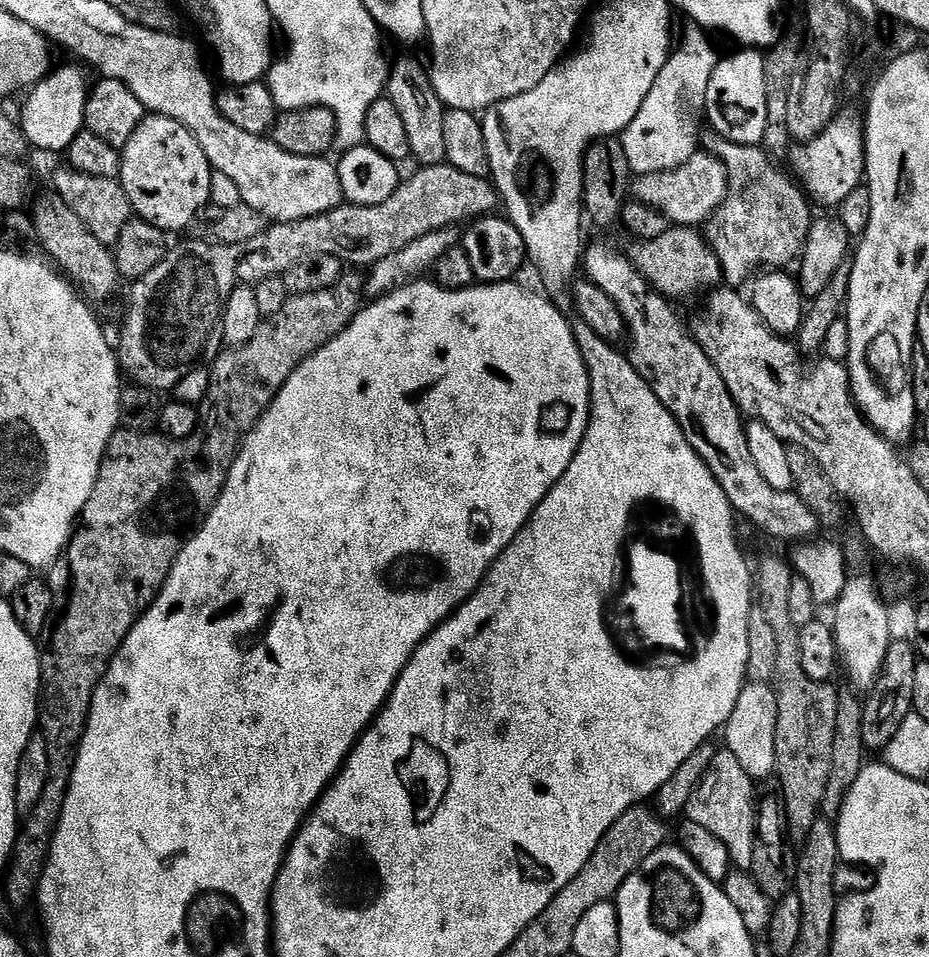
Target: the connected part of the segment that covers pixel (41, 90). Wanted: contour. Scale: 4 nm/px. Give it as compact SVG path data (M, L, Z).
M58 68L49 71L48 75L23 97L24 109L18 112L18 119L33 149L41 148L44 152L64 154L76 135L85 131L84 115L90 80L76 68Z

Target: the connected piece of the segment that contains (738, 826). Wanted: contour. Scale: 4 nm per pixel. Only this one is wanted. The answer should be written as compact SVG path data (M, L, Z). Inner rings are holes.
M727 750L717 751L714 762L710 762L710 770L702 778L702 782L690 794L690 802L686 813L687 819L698 822L705 830L710 830L714 838L719 838L722 846L730 854L733 865L740 870L748 870L752 867L754 858L754 842L756 841L756 810L758 807L757 785L742 770L738 758Z

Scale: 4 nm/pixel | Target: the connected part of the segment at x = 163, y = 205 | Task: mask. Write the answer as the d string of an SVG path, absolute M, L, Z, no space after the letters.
M148 114L120 153L118 179L139 219L175 234L191 229L197 214L208 207L212 173L202 146L186 125L169 116Z

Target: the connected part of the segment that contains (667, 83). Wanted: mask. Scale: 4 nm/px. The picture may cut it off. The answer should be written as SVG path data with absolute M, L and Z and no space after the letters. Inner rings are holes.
M691 22L685 25L684 37L681 40L679 37L678 43L671 49L666 66L658 70L658 78L654 78L650 94L646 94L638 114L634 114L634 122L630 122L622 133L628 166L636 176L674 170L685 164L698 150L698 136L696 140L692 133L692 127L696 124L692 104L703 105L706 86L710 86L718 55L712 45L713 37L705 29Z

